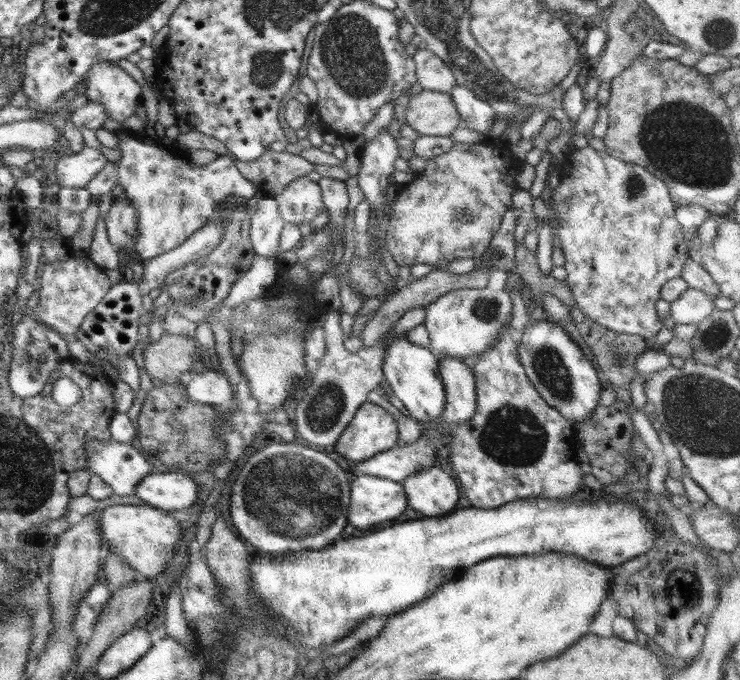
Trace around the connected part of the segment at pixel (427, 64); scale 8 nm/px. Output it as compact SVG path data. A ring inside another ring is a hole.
M419 49L412 57L415 75L424 90L450 94L458 85L454 74L430 49Z

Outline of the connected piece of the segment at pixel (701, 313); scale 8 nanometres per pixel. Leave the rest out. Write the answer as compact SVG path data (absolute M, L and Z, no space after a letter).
M688 287L671 302L671 317L678 324L700 324L715 309L713 297L703 290Z

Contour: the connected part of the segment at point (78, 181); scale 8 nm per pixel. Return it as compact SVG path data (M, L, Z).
M84 146L81 152L63 156L56 164L56 182L61 187L85 187L106 166L106 156L92 147Z

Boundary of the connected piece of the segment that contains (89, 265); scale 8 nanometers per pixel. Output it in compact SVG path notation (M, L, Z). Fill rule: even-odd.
M71 254L71 259L59 263L43 263L40 276L39 301L33 308L34 314L44 325L65 337L73 337L85 316L94 310L111 287L104 268L98 267L91 260L82 261L83 257Z

